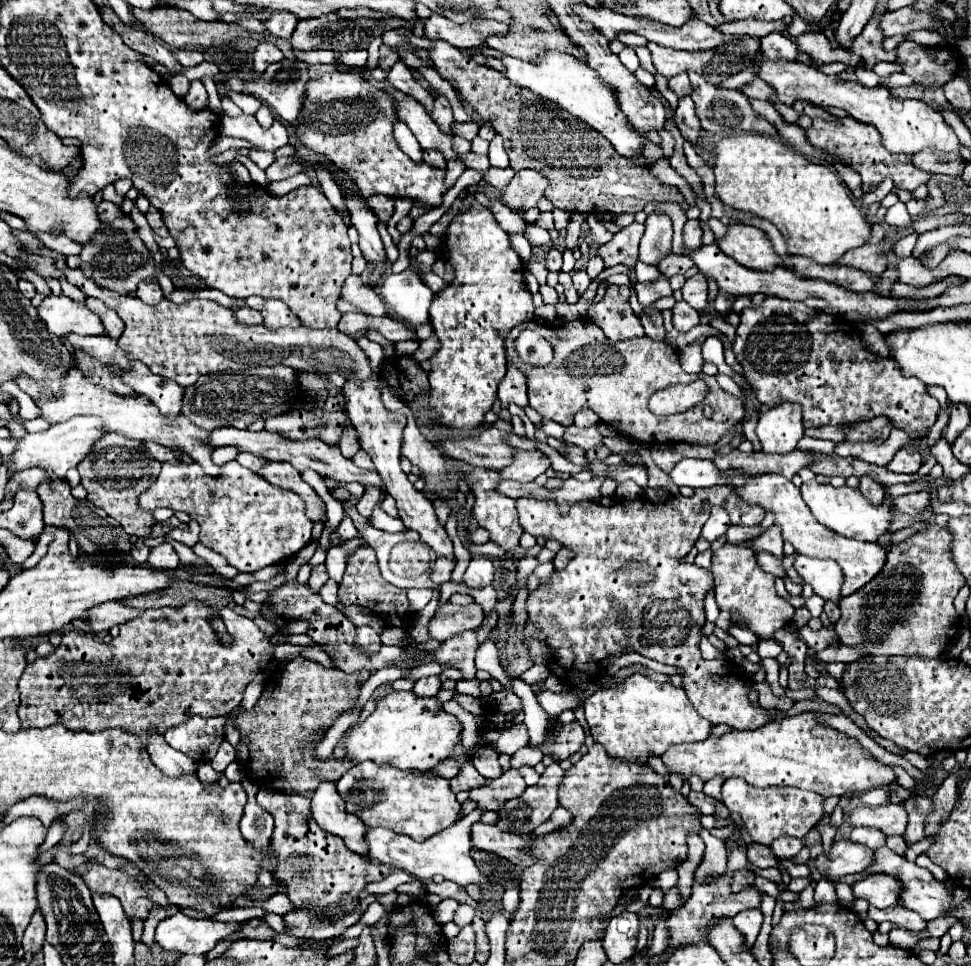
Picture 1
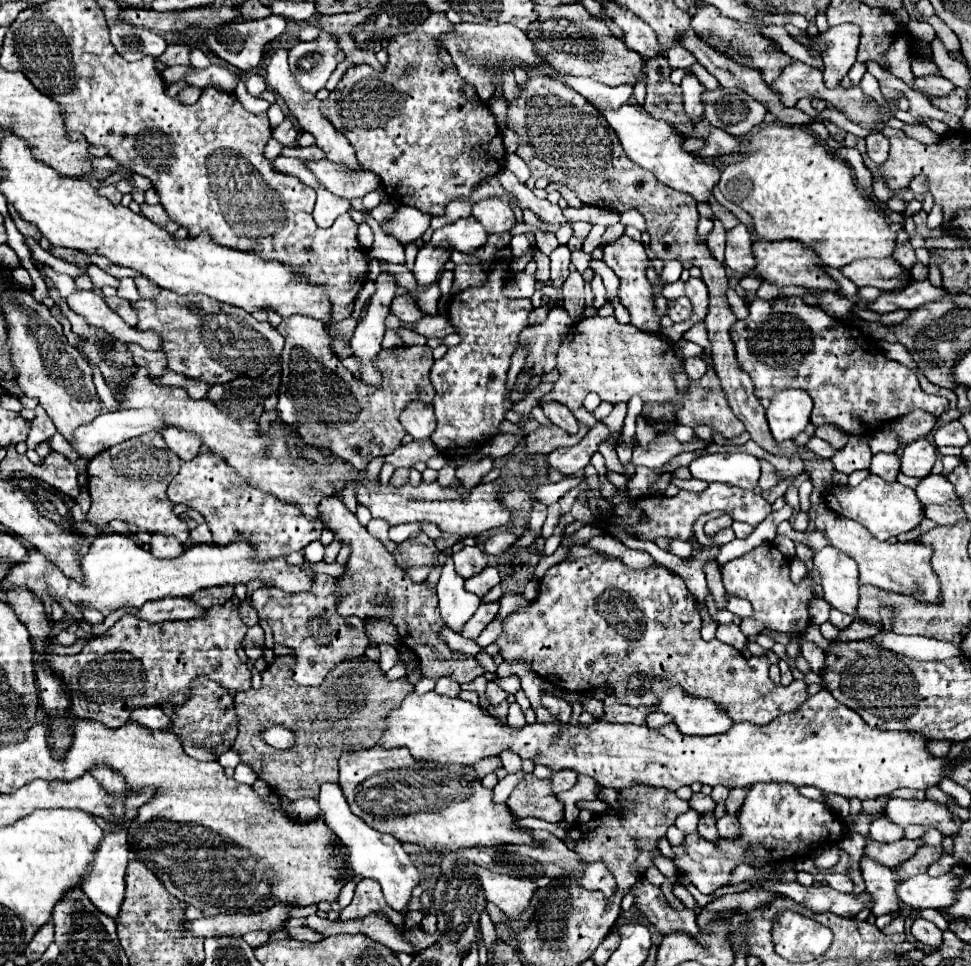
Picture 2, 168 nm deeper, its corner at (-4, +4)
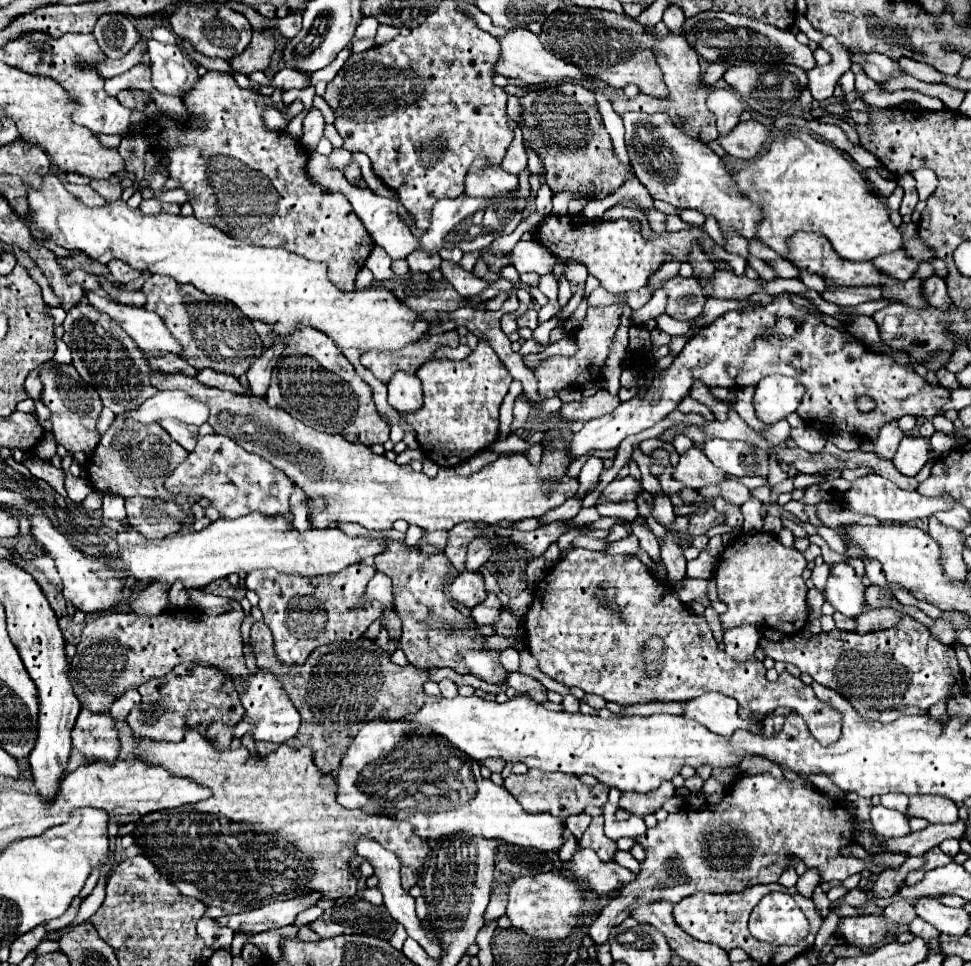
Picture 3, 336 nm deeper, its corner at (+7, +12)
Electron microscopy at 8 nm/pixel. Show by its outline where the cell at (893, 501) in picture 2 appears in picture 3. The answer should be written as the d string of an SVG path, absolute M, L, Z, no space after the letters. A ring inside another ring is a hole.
M867 474L867 476L861 476L861 478L853 480L853 488L849 492L845 492L845 508L853 510L853 512L859 512L859 514L875 516L881 522L891 520L891 522L901 522L903 524L903 522L911 522L911 520L917 520L917 518L929 518L935 512L949 510L951 506L953 506L953 498L943 498L943 496L927 498L927 496L921 496L919 492L915 492L915 490L907 492L907 490L901 490L891 480L881 478L877 474Z

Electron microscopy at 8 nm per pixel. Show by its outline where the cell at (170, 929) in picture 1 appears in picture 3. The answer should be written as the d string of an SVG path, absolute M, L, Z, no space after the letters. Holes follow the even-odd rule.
M311 892L299 898L283 900L283 902L273 902L267 906L261 906L257 910L233 914L233 916L223 916L219 918L221 926L229 926L231 930L243 930L243 932L265 932L281 926L289 926L295 922L297 914L303 910L315 906L321 900L319 892Z

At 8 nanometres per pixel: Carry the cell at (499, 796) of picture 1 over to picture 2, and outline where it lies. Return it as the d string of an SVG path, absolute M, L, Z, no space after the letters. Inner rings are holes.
M528 774L506 800L508 810L514 816L534 816L546 822L560 822L564 816L564 806L556 796L552 796L548 780L550 778L538 780Z

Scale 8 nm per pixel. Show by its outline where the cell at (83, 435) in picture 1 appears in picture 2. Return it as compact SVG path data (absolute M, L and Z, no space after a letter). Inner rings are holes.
M118 410L118 412L106 412L106 414L100 414L98 418L94 418L92 422L88 424L80 424L74 434L72 434L72 440L70 440L70 446L72 450L80 456L80 458L86 458L90 460L92 456L100 454L102 450L114 446L114 444L120 444L122 440L128 440L128 438L136 438L140 434L146 434L146 432L160 432L164 428L164 424L160 424L160 412L152 412L152 410Z

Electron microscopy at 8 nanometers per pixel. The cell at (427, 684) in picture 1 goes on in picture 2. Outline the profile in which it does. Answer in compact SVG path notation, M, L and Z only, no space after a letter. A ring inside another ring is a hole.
M440 678L440 680L436 680L434 692L436 692L436 694L446 694L446 696L458 696L460 684L456 684L456 682L450 680L450 678Z

